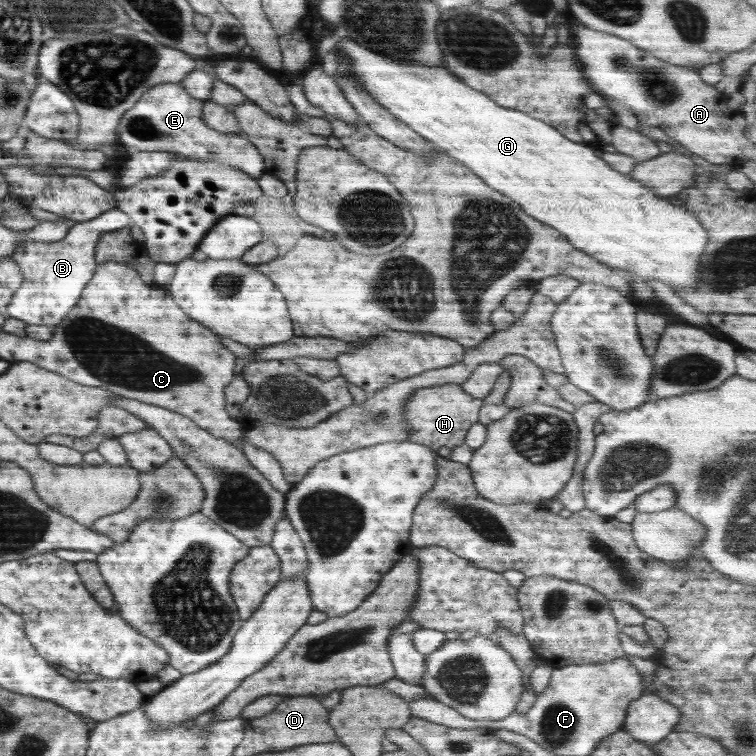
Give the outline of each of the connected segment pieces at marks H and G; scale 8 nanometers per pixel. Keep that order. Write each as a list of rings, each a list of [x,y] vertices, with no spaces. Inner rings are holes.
[[[460,383],[414,391],[410,400],[406,400],[402,412],[412,427],[412,434],[408,436],[408,441],[430,447],[434,451],[438,451],[442,446],[452,449],[464,443],[468,429],[478,423],[479,410],[484,406],[484,402],[483,399],[466,393],[462,388]]]
[[[354,40],[338,42],[336,50],[350,62],[354,82],[364,88],[374,102],[378,102],[400,122],[408,124],[422,138],[434,142],[440,150],[460,160],[490,188],[526,208],[524,212],[528,216],[558,230],[578,251],[593,256],[610,269],[626,268],[640,278],[658,278],[660,282],[676,286],[696,284],[698,256],[705,250],[707,235],[702,226],[698,226],[696,218],[686,212],[686,208],[672,206],[662,197],[654,196],[654,192],[644,188],[638,180],[610,168],[594,154],[592,148],[566,140],[544,121],[534,120],[512,108],[498,106],[490,100],[490,96],[466,86],[444,68],[380,56]]]

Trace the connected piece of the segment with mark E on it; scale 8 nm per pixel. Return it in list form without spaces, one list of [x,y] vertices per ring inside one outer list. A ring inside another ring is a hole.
[[[181,83],[154,85],[122,115],[116,128],[117,143],[112,144],[111,148],[116,151],[121,145],[129,155],[140,151],[168,150],[202,161],[230,164],[242,168],[256,180],[259,179],[265,174],[265,164],[256,145],[249,141],[246,134],[224,133],[212,129],[210,125],[204,125],[202,106],[205,101],[192,98]]]

